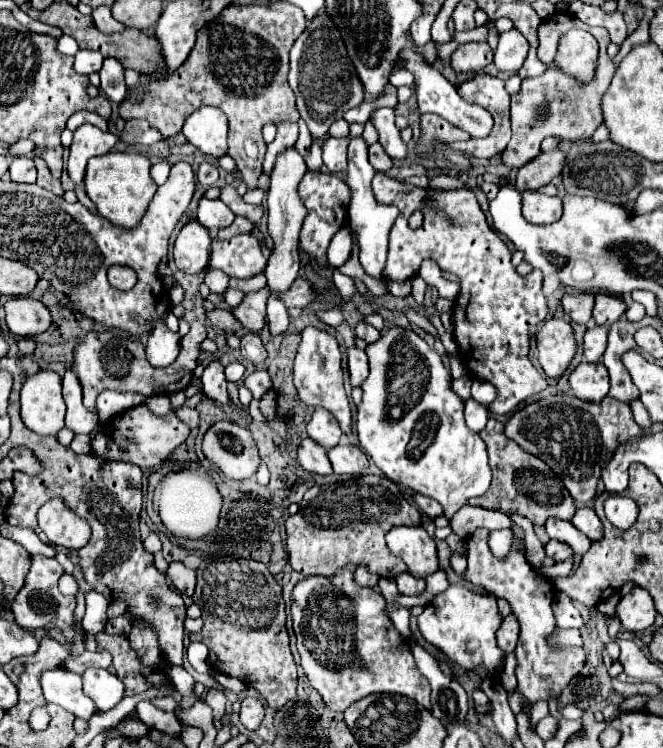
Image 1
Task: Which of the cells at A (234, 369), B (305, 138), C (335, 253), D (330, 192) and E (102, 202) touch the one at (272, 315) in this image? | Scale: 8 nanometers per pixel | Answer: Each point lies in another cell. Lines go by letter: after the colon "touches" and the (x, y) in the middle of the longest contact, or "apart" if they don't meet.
A: apart
B: touches (298, 152)
C: apart
D: touches (303, 206)
E: apart

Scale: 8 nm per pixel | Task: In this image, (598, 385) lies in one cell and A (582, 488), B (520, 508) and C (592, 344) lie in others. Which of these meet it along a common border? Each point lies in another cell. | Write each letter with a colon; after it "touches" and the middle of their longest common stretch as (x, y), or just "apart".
A: touches (586, 400)
B: apart
C: touches (592, 362)

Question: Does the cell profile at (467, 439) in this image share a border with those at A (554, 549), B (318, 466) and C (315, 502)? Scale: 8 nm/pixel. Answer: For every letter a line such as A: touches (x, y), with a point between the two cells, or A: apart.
A: apart
B: apart
C: touches (394, 482)

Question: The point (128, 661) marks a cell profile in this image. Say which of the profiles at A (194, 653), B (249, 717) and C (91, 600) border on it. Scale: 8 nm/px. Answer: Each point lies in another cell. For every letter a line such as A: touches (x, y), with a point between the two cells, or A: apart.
A: apart
B: apart
C: touches (96, 640)

